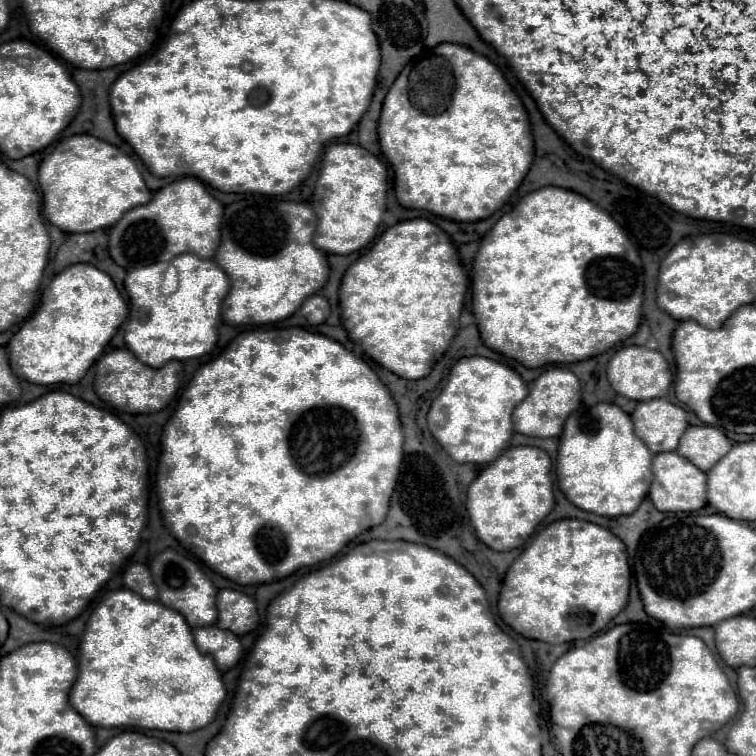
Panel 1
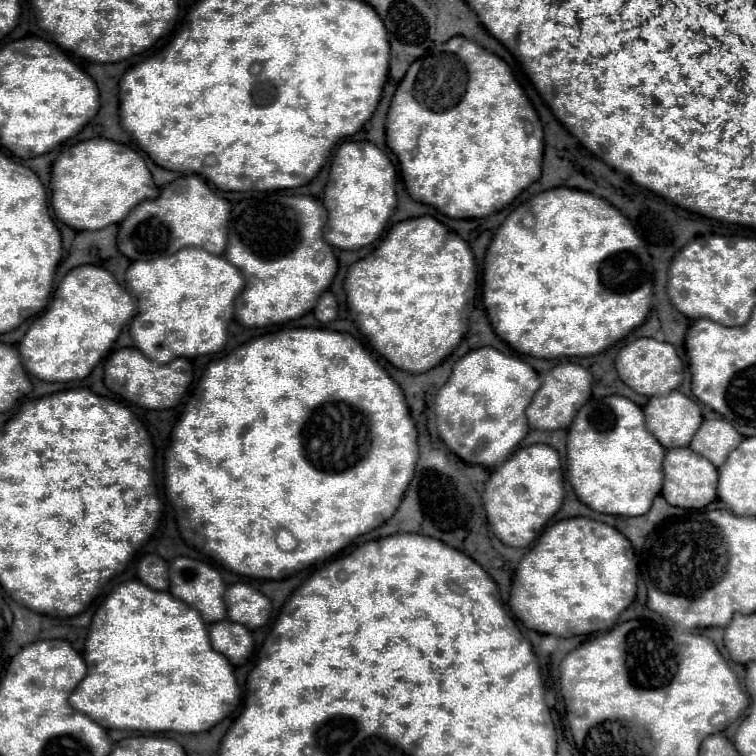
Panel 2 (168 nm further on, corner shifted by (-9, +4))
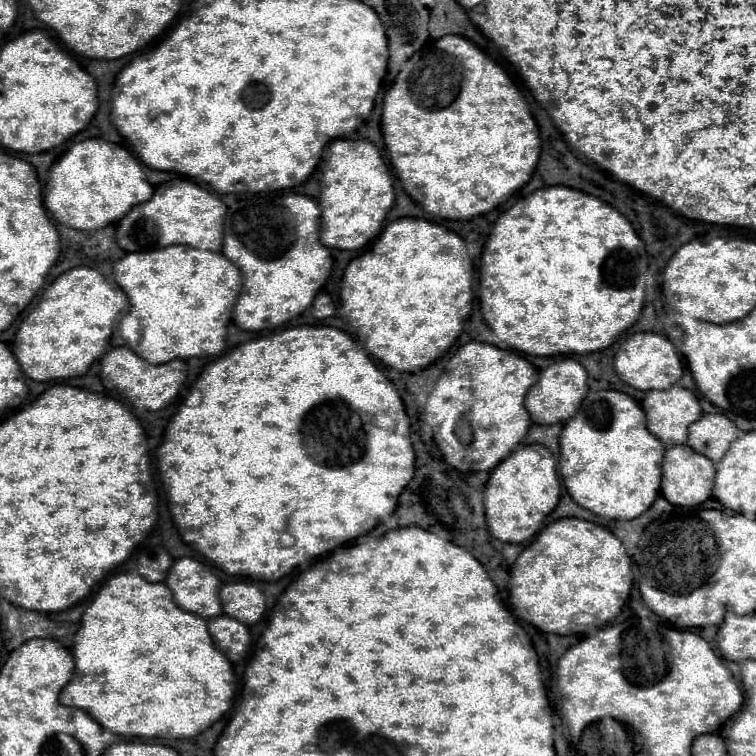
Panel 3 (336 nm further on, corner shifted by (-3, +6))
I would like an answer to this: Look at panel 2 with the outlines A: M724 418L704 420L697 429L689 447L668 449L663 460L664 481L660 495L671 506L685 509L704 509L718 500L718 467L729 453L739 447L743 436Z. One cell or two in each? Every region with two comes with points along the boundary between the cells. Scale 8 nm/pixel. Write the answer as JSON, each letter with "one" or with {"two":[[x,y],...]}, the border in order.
{"A":{"two":[[688,447],[706,457],[717,467]]}}

